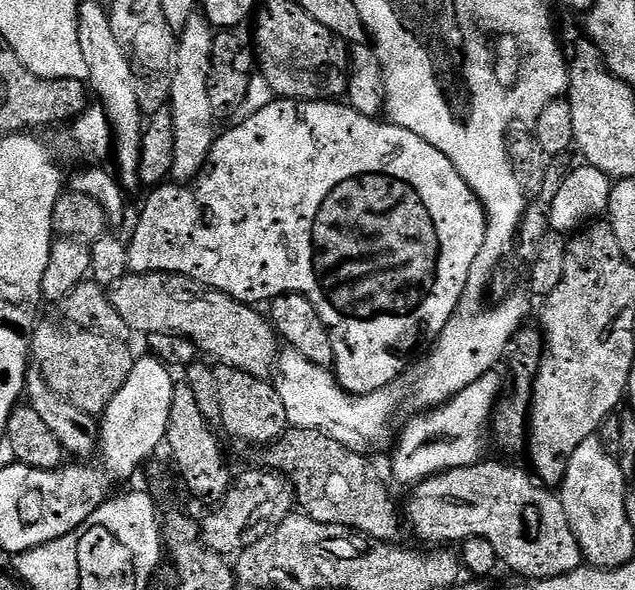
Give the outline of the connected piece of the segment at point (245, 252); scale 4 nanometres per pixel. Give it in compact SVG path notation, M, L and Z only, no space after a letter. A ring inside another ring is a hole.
M274 98L272 103L268 103L263 109L259 109L259 113L244 116L240 120L242 123L234 125L230 131L225 131L216 136L213 141L213 148L209 154L209 159L205 162L205 168L195 180L197 188L192 191L192 186L182 185L177 181L169 181L164 185L158 185L148 192L149 196L145 199L145 204L141 207L141 216L137 219L137 224L133 227L133 236L128 236L129 244L129 269L132 274L145 275L149 271L166 271L172 275L186 275L188 279L193 279L196 283L202 283L205 287L210 287L216 291L227 293L233 299L238 299L241 303L250 305L268 304L277 298L278 295L306 295L311 301L311 305L315 305L315 309L319 313L319 317L323 321L323 325L327 325L329 336L331 337L331 345L335 349L335 361L332 370L335 372L337 382L340 383L344 391L349 391L353 395L366 395L367 393L375 393L379 389L383 389L389 383L394 383L397 379L402 378L405 366L410 366L409 358L416 353L420 347L428 348L431 341L436 340L441 334L441 330L452 321L453 314L457 312L457 306L460 305L462 299L465 298L465 286L469 280L471 273L471 265L475 265L475 257L479 257L479 249L483 249L483 241L485 240L485 210L481 202L477 200L477 195L467 185L467 181L463 181L463 177L455 169L455 165L451 165L451 161L447 161L447 157L443 157L443 153L439 153L439 149L435 149L435 145L431 145L427 141L423 141L423 137L419 137L415 133L411 133L411 129L403 129L398 123L392 121L382 121L381 119L372 119L371 117L363 117L363 113L359 113L354 107L349 106L345 101L330 101L327 99L282 99Z

